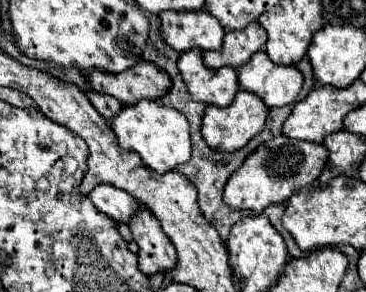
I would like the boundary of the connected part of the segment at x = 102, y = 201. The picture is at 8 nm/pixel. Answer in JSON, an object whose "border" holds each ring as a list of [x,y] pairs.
{"border":[[[101,183],[99,187],[93,187],[93,191],[89,193],[91,203],[103,211],[105,215],[109,215],[115,221],[123,221],[127,223],[129,217],[135,213],[137,209],[137,201],[135,197],[131,197],[129,193],[125,193],[123,189],[111,187],[107,183]]]}

